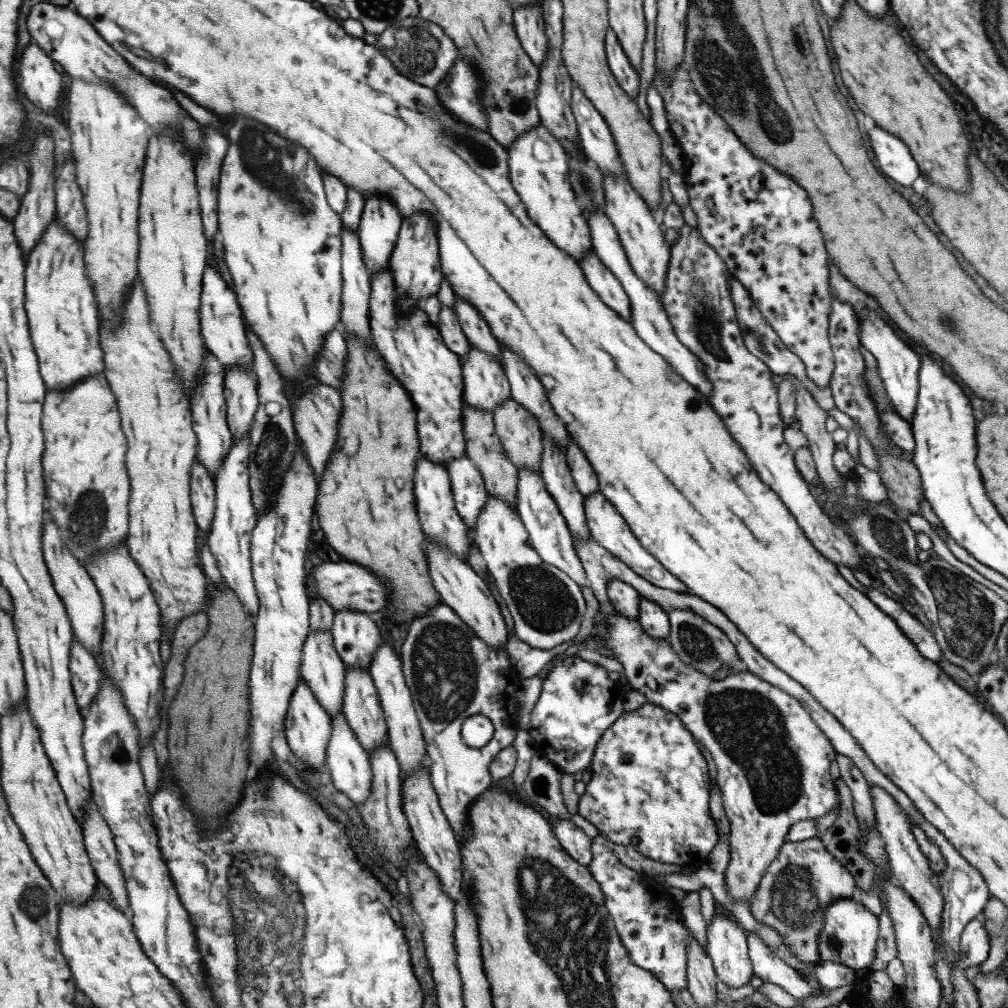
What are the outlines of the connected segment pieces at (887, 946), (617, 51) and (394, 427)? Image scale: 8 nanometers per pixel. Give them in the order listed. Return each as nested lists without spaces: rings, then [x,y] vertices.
[[[880,900],[882,906],[881,913],[878,915],[878,935],[874,952],[874,959],[870,964],[873,971],[883,971],[887,962],[893,960],[897,956],[896,942],[894,941],[894,930],[892,920],[889,918],[889,913],[886,911],[884,900]]]
[[[610,28],[606,30],[604,36],[604,53],[606,54],[606,64],[617,85],[625,92],[627,97],[635,99],[639,89],[639,76],[631,68],[631,64],[625,57],[615,33]]]
[[[346,334],[349,358],[342,388],[344,412],[340,422],[340,438],[329,461],[320,494],[316,502],[316,516],[326,542],[342,560],[363,565],[378,574],[393,593],[393,607],[385,616],[396,623],[405,623],[405,612],[417,617],[441,602],[429,576],[424,550],[424,533],[415,510],[413,475],[420,455],[416,411],[408,389],[392,375],[387,361],[373,342],[366,342],[356,334]]]

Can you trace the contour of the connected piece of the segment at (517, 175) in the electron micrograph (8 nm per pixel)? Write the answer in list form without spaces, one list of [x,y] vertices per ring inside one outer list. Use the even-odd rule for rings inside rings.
[[[541,122],[537,123],[537,127],[522,132],[510,146],[507,146],[509,182],[524,204],[527,216],[544,232],[553,246],[560,248],[577,262],[592,250],[591,237],[588,222],[576,203],[571,185],[567,181],[567,156],[556,140],[557,138],[553,138]]]

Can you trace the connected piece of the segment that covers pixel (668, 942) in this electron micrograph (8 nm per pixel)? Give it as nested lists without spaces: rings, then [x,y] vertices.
[[[600,842],[590,844],[592,854],[586,866],[603,893],[604,907],[617,931],[620,943],[634,965],[650,972],[668,991],[686,988],[687,941],[680,907],[653,875],[642,875],[622,863]]]

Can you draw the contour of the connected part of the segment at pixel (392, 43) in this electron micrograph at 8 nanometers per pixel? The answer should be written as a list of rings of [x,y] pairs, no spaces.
[[[419,14],[404,18],[399,24],[390,26],[378,36],[375,48],[381,48],[381,52],[392,61],[397,72],[426,88],[434,88],[445,79],[458,54],[453,41],[445,36],[436,24],[423,20]]]

